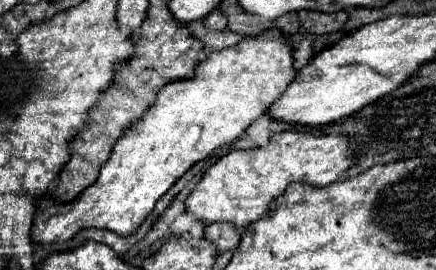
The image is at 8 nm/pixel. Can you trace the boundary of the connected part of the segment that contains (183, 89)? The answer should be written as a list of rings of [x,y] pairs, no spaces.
[[[278,28],[244,38],[240,44],[210,54],[196,64],[192,78],[168,82],[144,116],[116,142],[112,156],[102,166],[96,184],[70,204],[38,200],[32,238],[34,242],[64,242],[80,228],[108,228],[116,234],[132,234],[154,208],[156,200],[198,160],[212,150],[230,144],[296,78],[292,44]]]

